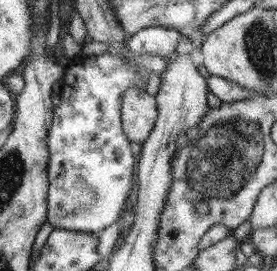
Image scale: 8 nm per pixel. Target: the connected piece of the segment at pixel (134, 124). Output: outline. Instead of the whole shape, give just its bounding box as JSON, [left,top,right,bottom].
[120,87,158,143]

